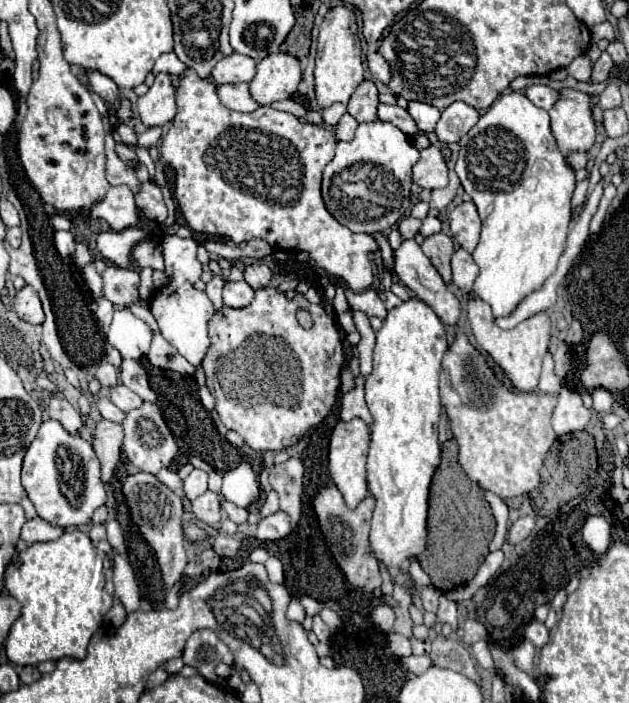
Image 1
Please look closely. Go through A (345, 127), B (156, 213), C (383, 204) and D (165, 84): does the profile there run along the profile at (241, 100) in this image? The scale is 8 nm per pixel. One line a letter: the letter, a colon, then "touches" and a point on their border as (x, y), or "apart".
A: apart
B: apart
C: apart
D: apart

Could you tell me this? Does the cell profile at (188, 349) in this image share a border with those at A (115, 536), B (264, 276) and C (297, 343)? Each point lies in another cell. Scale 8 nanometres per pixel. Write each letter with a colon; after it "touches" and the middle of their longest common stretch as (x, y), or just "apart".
A: apart
B: apart
C: touches (209, 336)

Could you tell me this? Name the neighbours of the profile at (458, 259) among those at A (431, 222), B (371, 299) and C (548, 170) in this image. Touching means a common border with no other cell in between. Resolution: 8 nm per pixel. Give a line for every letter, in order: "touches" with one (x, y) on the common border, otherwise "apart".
A: apart
B: apart
C: touches (477, 275)

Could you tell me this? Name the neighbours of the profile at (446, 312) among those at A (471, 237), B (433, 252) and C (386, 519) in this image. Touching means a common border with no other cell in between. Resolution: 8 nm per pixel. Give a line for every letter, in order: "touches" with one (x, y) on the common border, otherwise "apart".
A: apart
B: touches (434, 267)
C: touches (431, 308)

